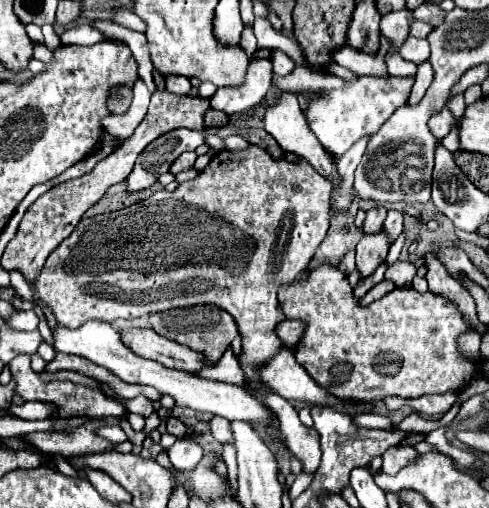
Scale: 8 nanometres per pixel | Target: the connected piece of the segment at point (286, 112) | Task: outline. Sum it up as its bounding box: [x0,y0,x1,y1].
[264,93,340,185]

